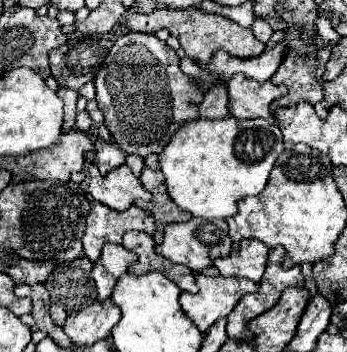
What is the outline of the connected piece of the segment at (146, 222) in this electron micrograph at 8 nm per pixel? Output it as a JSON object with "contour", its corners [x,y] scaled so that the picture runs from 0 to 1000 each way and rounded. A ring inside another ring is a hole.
{"contour":[[[265,577],[259,605],[248,616],[248,656],[236,673],[242,724],[259,741],[277,741],[288,730],[294,696],[311,690],[352,690],[352,668],[363,656],[415,656],[427,668],[444,662],[444,622],[427,599],[375,588],[363,599],[329,599],[294,577]]]}

